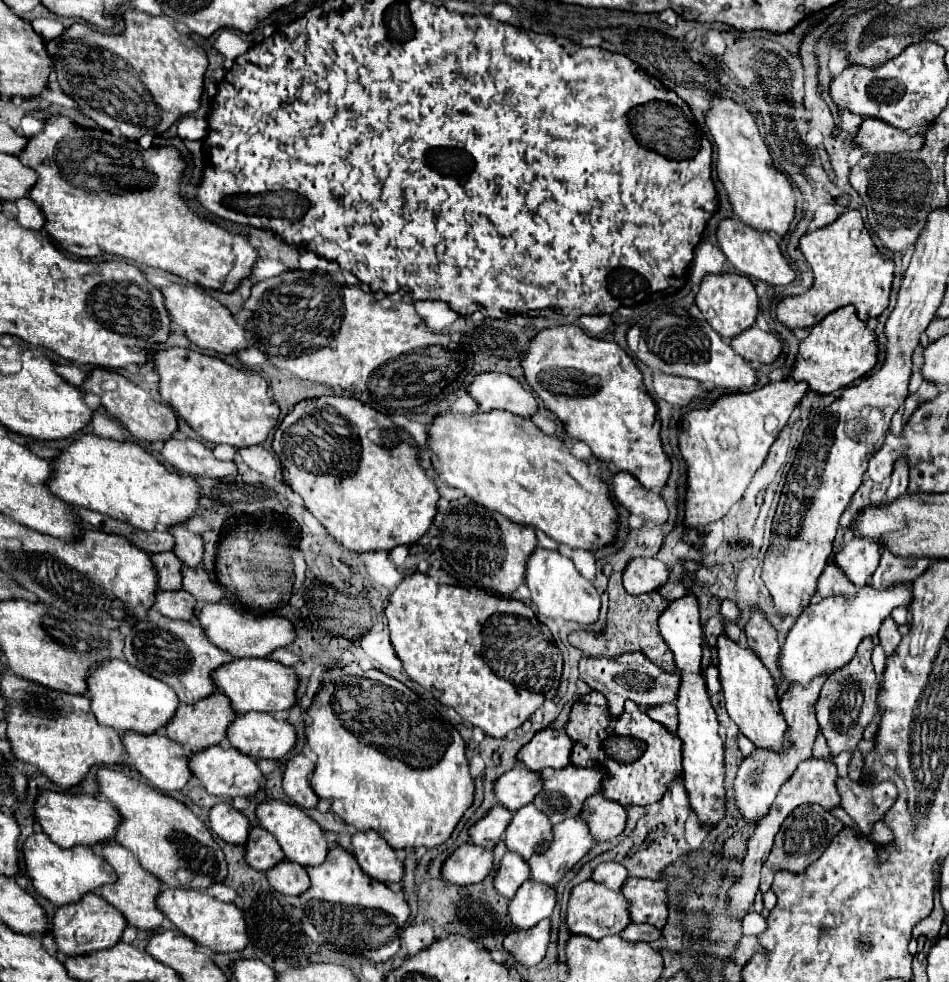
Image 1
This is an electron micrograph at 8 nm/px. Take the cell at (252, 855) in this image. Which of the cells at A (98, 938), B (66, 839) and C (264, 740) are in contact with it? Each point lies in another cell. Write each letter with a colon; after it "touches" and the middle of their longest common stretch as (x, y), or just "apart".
A: apart
B: apart
C: apart

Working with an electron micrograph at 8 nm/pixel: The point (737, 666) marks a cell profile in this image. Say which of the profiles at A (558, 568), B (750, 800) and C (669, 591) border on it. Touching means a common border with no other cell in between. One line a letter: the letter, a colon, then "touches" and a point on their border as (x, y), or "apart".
A: apart
B: touches (784, 735)
C: apart

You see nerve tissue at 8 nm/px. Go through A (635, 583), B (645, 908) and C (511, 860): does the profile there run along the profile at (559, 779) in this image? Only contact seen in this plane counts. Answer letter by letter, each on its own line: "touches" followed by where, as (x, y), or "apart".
A: apart
B: apart
C: apart

